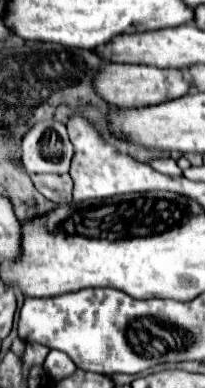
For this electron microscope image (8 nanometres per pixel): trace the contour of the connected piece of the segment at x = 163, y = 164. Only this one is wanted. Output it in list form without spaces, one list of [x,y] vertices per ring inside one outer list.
[[[167,157],[167,159],[155,159],[155,161],[151,161],[151,167],[153,167],[155,171],[165,173],[165,175],[173,175],[173,177],[183,175],[183,171],[177,167],[175,159],[171,159],[171,157]]]

